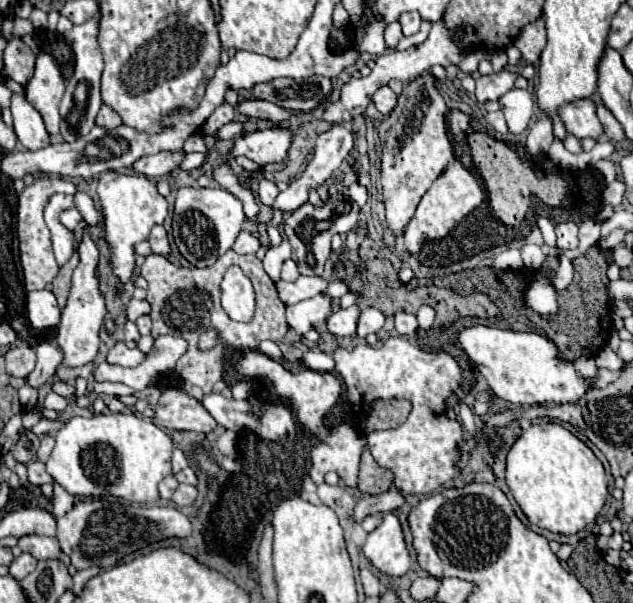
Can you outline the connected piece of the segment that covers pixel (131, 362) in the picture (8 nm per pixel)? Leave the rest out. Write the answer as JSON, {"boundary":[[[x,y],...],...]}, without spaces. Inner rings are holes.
{"boundary":[[[116,342],[114,348],[108,352],[108,362],[110,364],[118,364],[124,368],[138,366],[144,362],[144,352],[140,352],[138,348],[128,348],[124,342]]]}

